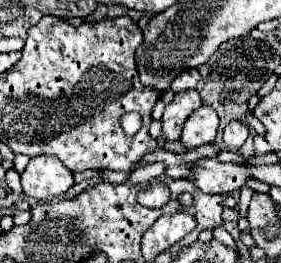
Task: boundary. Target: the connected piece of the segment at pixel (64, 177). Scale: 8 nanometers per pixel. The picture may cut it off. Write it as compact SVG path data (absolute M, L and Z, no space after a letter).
M39 156L29 160L21 174L23 192L35 200L47 200L65 194L73 186L73 174L59 162L59 158Z

